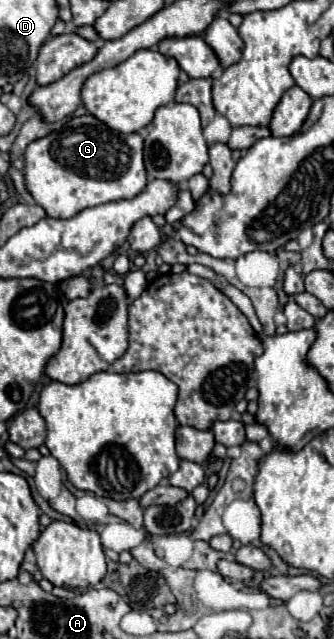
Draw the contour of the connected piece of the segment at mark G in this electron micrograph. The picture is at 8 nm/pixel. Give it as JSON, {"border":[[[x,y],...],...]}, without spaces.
{"border":[[[93,115],[69,119],[59,131],[49,133],[25,149],[25,185],[49,217],[71,219],[87,207],[109,201],[133,199],[147,185],[143,163],[143,137],[109,129]]]}

